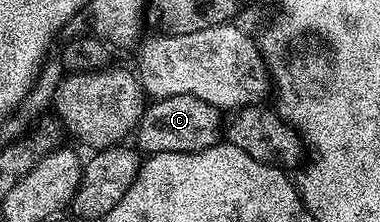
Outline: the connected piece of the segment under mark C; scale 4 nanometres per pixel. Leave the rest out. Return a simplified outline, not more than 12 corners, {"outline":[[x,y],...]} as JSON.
{"outline":[[199,98],[154,99],[135,127],[142,153],[218,143],[222,109]]}

